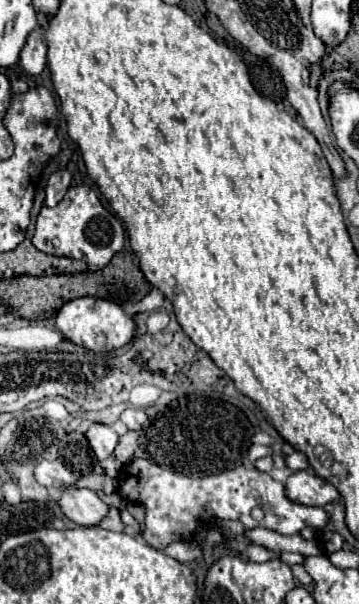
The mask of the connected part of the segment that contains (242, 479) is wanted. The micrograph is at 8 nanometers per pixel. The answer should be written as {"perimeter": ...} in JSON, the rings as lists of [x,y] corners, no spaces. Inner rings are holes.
{"perimeter":[[[133,459],[133,463],[121,471],[119,495],[127,501],[145,503],[147,527],[143,531],[143,537],[149,545],[157,549],[173,541],[191,539],[195,531],[195,521],[199,519],[211,521],[211,515],[219,519],[237,519],[245,525],[247,531],[255,527],[265,527],[281,535],[297,535],[305,525],[323,529],[331,519],[323,507],[307,507],[291,501],[285,493],[285,485],[281,485],[279,481],[273,481],[267,473],[261,473],[257,469],[245,469],[245,467],[237,467],[217,475],[207,475],[201,479],[191,479],[185,475],[177,475],[173,471],[167,471],[157,463],[151,463],[145,459]],[[253,507],[263,509],[261,521],[255,521],[251,517]]]}

